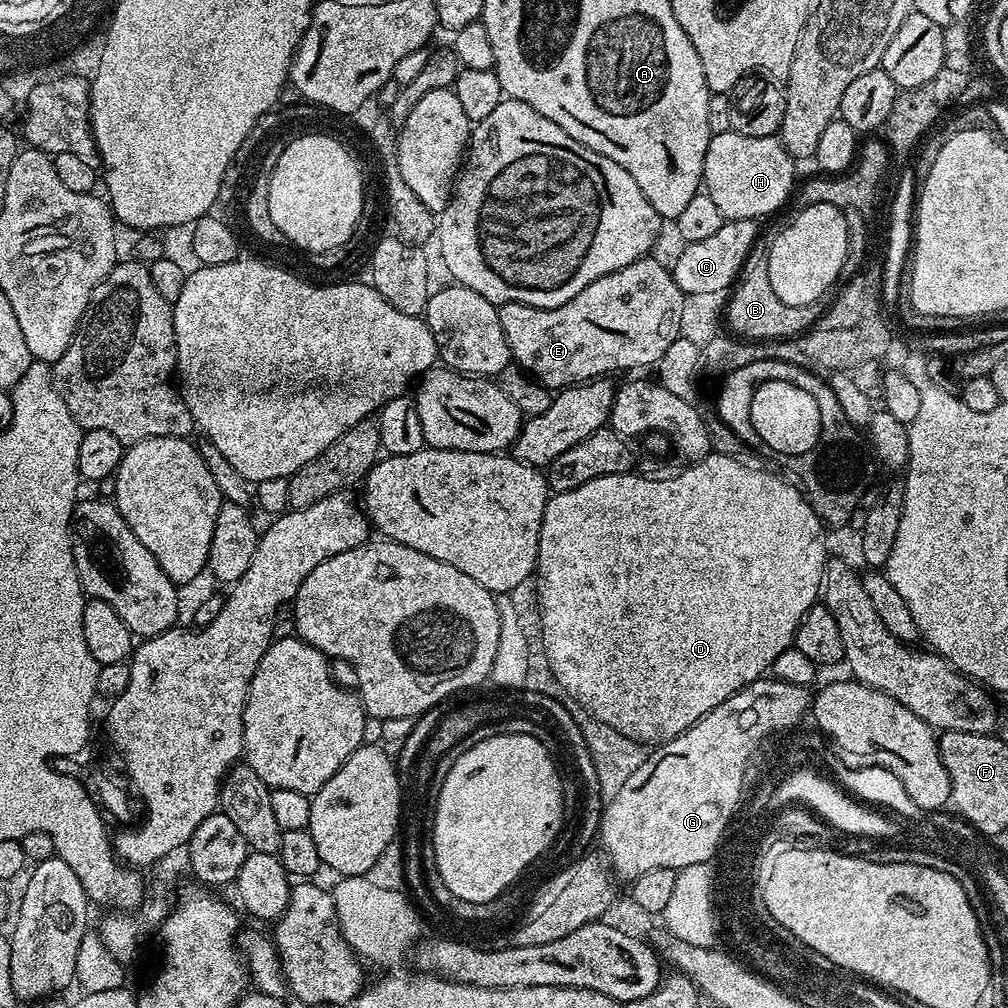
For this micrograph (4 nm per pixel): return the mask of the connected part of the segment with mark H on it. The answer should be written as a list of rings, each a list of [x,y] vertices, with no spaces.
[[[730,131],[708,141],[702,188],[714,198],[714,206],[718,206],[725,220],[759,221],[760,216],[768,216],[789,203],[797,183],[795,167],[792,155],[776,136],[750,138]]]

